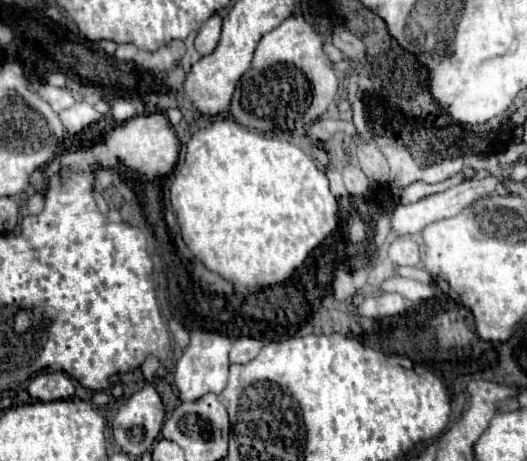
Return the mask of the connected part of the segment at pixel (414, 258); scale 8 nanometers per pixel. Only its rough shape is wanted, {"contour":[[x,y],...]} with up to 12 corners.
{"contour":[[411,237],[393,241],[389,257],[399,265],[419,263],[419,245]]}

